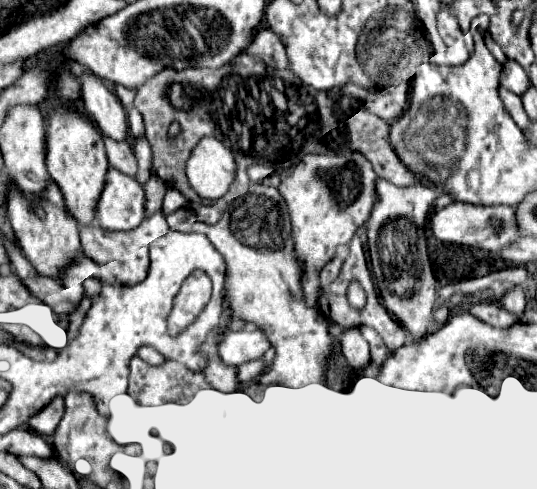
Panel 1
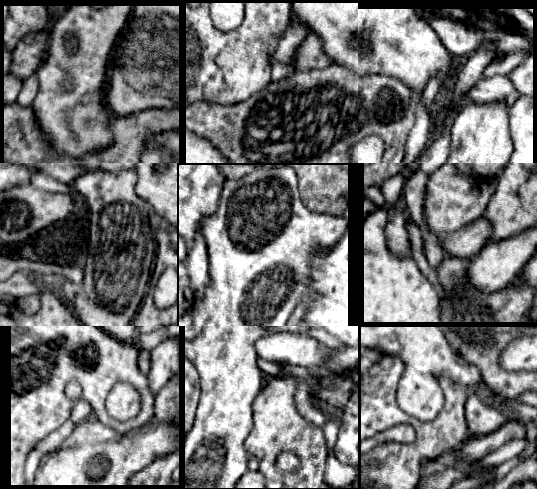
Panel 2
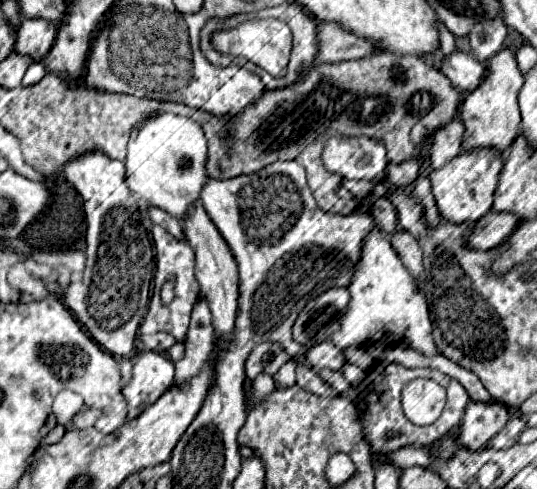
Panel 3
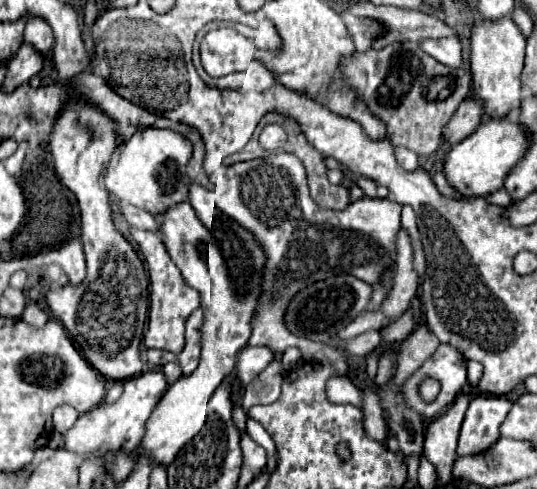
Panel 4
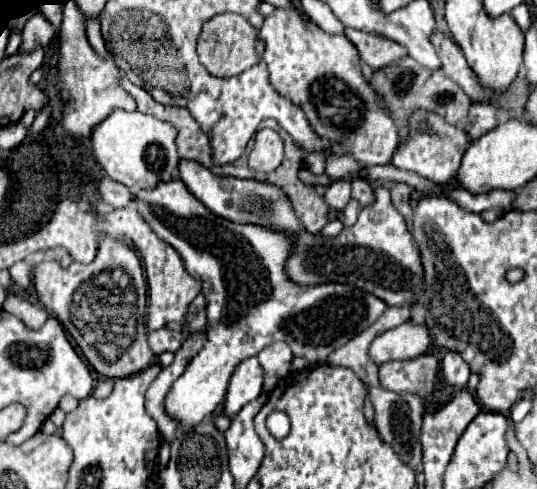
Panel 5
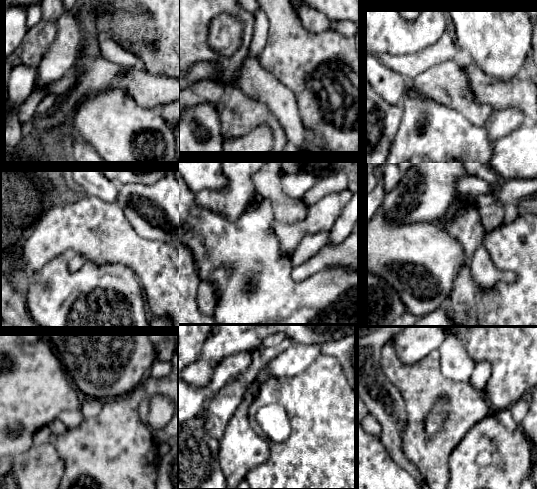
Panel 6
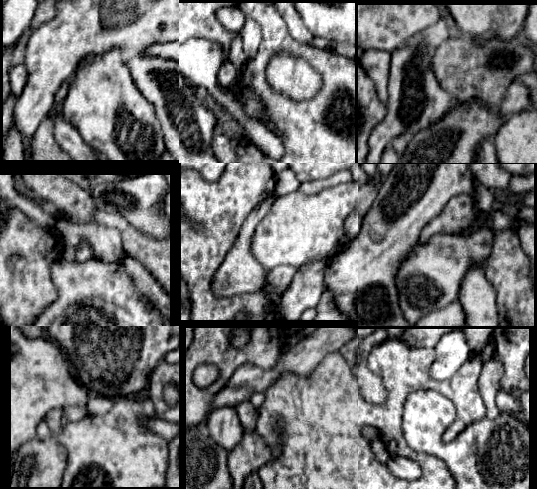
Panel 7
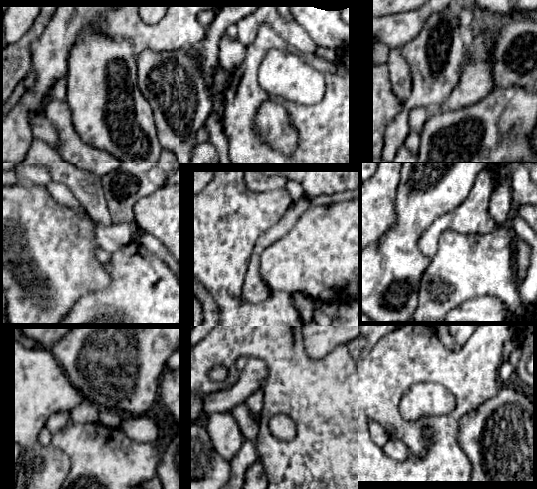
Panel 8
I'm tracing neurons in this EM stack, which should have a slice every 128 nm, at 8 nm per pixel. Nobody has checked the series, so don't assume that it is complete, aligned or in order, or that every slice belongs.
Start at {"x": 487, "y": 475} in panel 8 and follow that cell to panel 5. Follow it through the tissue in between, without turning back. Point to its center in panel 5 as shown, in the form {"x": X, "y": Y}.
{"x": 482, "y": 454}

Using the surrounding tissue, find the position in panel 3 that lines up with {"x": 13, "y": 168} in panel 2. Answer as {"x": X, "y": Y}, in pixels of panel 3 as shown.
{"x": 15, "y": 168}

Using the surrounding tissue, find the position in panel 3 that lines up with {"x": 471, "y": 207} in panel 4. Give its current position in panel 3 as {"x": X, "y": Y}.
{"x": 469, "y": 220}

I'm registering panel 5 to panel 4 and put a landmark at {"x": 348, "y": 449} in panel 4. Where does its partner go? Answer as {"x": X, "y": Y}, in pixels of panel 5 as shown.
{"x": 346, "y": 462}

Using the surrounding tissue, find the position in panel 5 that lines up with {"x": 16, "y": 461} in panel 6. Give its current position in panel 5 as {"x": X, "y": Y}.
{"x": 18, "y": 451}

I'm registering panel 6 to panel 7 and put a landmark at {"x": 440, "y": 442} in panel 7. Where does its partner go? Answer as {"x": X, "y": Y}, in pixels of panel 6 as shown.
{"x": 448, "y": 441}

